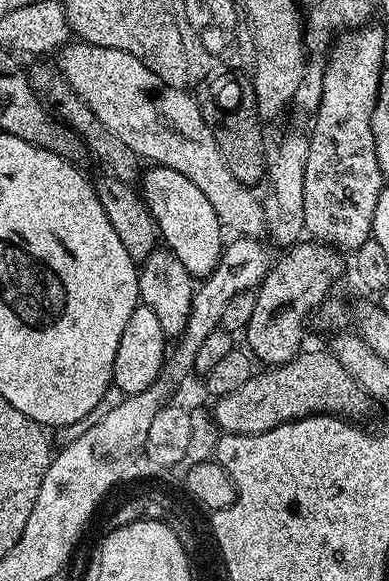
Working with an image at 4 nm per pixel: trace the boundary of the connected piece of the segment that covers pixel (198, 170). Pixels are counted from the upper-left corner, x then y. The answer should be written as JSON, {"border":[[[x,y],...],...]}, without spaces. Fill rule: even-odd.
{"border":[[[73,41],[60,48],[57,57],[56,70],[69,82],[73,92],[89,106],[95,117],[99,117],[99,121],[103,121],[103,125],[107,125],[107,129],[111,129],[111,133],[116,133],[127,144],[127,149],[137,154],[138,159],[150,159],[150,164],[175,169],[175,173],[183,173],[187,181],[199,185],[199,189],[203,189],[203,194],[207,196],[207,201],[211,201],[222,228],[229,230],[230,227],[234,236],[260,240],[266,234],[263,204],[255,193],[257,191],[232,176],[211,131],[203,118],[197,115],[196,107],[193,107],[195,101],[185,99],[185,89],[167,85],[162,79],[155,77],[155,73],[151,73],[151,69],[147,69],[143,61],[119,49]]]}

